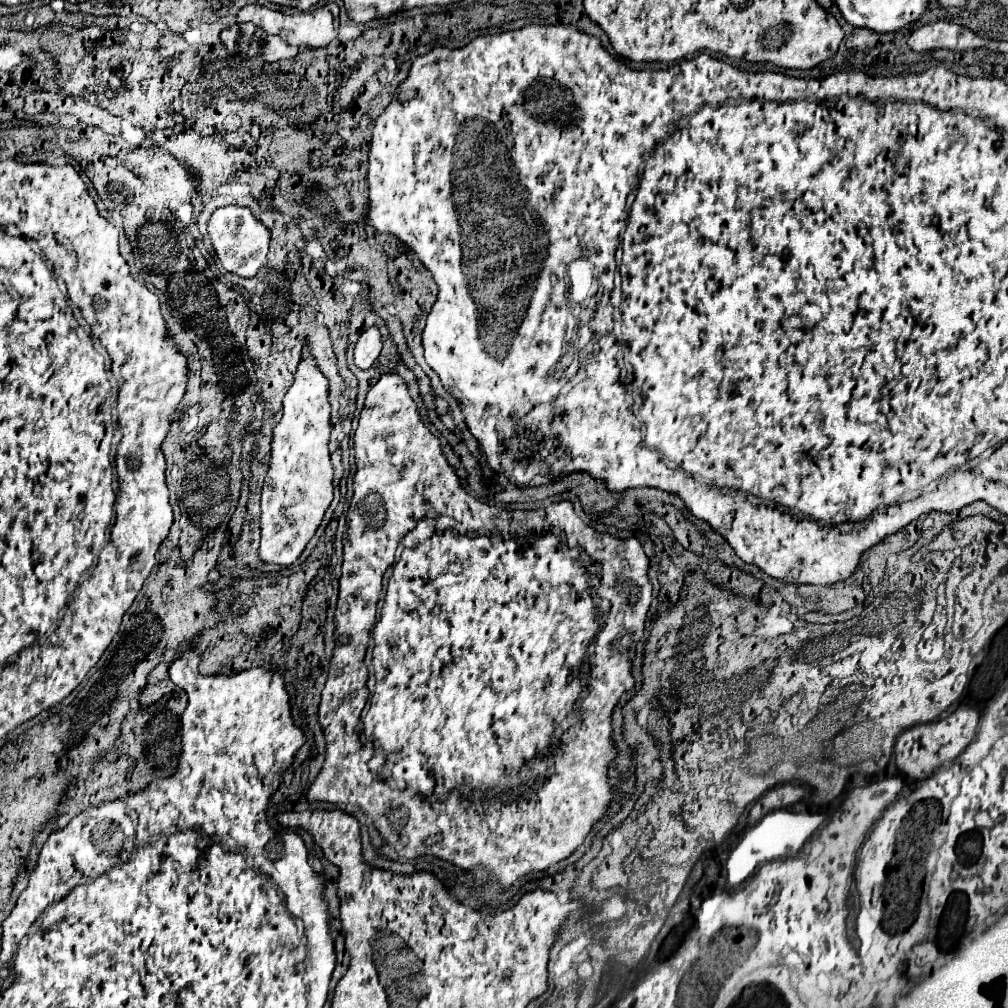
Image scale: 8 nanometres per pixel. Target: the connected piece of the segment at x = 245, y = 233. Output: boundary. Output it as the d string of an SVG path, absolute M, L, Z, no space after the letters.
M226 206L218 208L208 224L208 234L212 238L214 250L224 266L224 270L242 276L242 278L252 278L256 276L258 268L266 262L268 254L268 244L270 244L270 230L262 220L258 220L250 208L240 208L240 206Z

